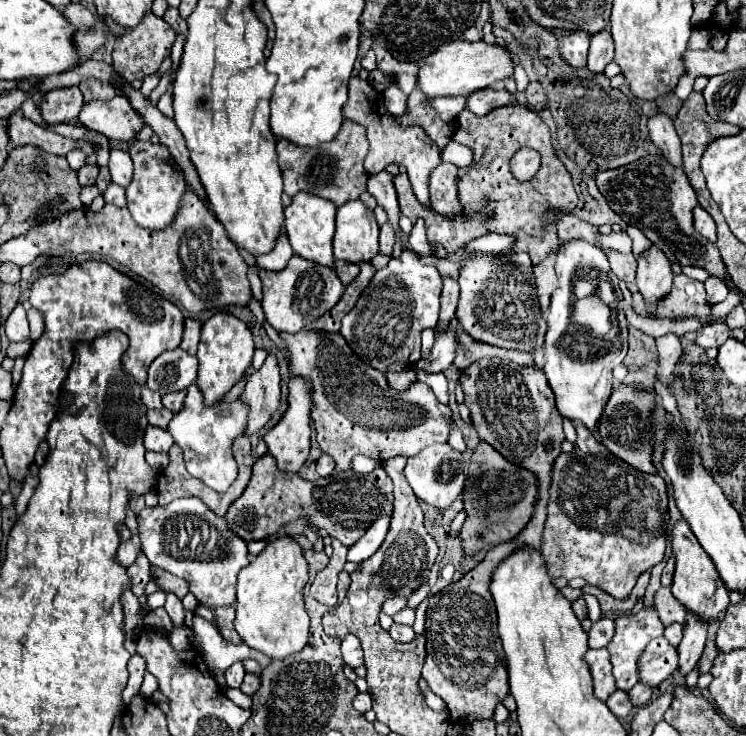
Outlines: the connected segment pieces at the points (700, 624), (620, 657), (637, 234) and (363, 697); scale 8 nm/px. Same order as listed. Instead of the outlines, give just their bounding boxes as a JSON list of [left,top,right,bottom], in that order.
[[677,612,707,676],[607,606,663,690],[625,226,651,256],[353,692,373,714]]

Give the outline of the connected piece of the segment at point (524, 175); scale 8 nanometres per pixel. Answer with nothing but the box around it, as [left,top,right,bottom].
[511,148,541,180]

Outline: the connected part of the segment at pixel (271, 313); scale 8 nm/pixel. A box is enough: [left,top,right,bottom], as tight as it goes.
[259,254,345,332]

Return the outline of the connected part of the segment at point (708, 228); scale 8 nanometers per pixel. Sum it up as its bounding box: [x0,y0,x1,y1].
[693,206,715,242]

